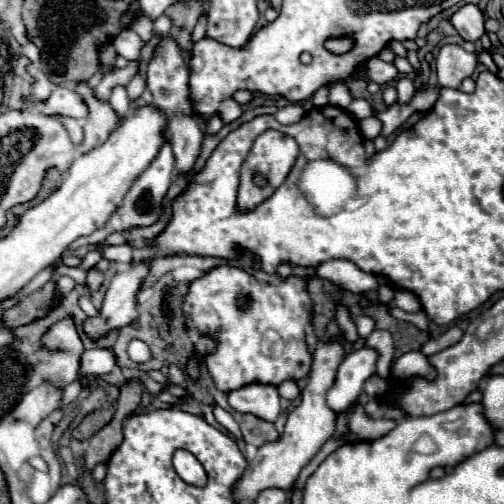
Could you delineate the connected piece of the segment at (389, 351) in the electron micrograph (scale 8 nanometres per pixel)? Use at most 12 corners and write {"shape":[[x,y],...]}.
{"shape":[[373,329],[365,347],[375,349],[377,375],[389,377],[393,339],[389,331]]}

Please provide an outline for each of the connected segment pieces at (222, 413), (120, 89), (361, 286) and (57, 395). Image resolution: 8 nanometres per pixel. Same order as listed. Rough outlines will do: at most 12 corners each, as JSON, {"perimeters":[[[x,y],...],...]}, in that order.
{"perimeters":[[[213,407],[215,419],[235,437],[243,439],[237,421],[221,407]],[[123,85],[113,87],[109,103],[119,115],[131,111]],[[329,261],[319,277],[331,279],[351,293],[379,287],[375,275],[349,261]],[[39,383],[13,409],[37,427],[59,407],[63,391]]]}

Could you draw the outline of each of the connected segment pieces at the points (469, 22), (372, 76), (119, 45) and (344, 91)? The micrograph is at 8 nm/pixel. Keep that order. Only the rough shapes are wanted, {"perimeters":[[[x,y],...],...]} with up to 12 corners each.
{"perimeters":[[[463,5],[449,23],[465,41],[485,33],[477,5]],[[379,57],[365,63],[355,75],[385,85],[397,77],[397,69]],[[121,31],[113,47],[125,59],[141,55],[141,39],[135,31]],[[335,83],[329,103],[349,107],[351,93],[345,83]]]}

